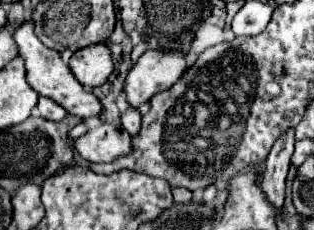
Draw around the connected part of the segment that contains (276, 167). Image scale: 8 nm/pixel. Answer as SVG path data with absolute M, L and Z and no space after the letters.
M285 131L285 135L281 135L281 139L277 139L277 143L273 145L273 149L265 161L261 189L265 191L267 199L277 209L281 209L283 201L285 201L285 177L287 177L287 171L291 165L293 145L295 145L293 131Z

